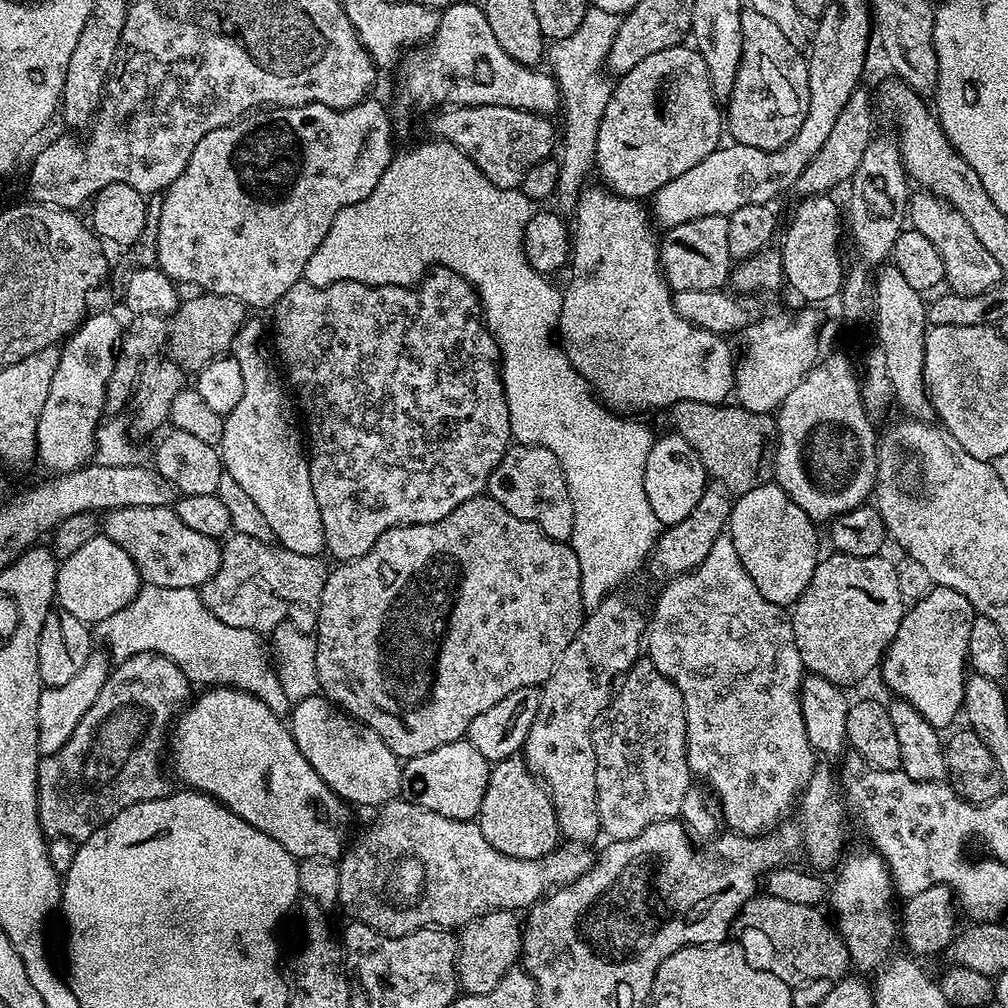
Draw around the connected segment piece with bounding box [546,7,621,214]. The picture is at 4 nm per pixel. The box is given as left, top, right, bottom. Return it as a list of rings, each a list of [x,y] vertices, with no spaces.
[[[589,7],[582,18],[582,26],[570,34],[570,38],[555,41],[547,49],[546,64],[551,75],[556,77],[556,85],[560,88],[560,102],[564,112],[564,128],[562,124],[562,148],[564,153],[558,156],[560,177],[554,197],[559,211],[571,213],[576,207],[581,192],[586,187],[588,175],[593,175],[596,166],[596,147],[598,146],[598,126],[602,126],[602,114],[606,114],[606,102],[610,102],[614,87],[611,79],[606,77],[606,65],[610,48],[614,46],[614,38],[618,34],[621,17],[615,12],[598,10]]]

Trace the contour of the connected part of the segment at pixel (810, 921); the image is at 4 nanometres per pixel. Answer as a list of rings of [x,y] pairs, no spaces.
[[[763,894],[749,900],[736,917],[734,925],[734,936],[746,954],[746,962],[750,962],[750,966],[758,970],[772,972],[774,978],[782,978],[782,982],[790,986],[805,984],[814,978],[826,978],[833,982],[839,980],[850,968],[848,951],[843,938],[830,923],[829,917],[824,917],[820,911],[819,907],[798,906],[798,902],[786,902],[782,898]]]

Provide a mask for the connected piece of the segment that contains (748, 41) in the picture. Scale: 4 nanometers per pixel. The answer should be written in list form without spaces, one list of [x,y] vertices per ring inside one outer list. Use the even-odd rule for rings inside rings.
[[[745,7],[744,12],[740,16],[742,22],[742,58],[738,66],[738,78],[734,78],[734,90],[730,94],[730,98],[726,102],[726,132],[728,132],[733,141],[746,146],[754,146],[757,150],[771,150],[773,148],[781,148],[786,146],[786,142],[790,142],[790,138],[794,138],[794,134],[798,134],[798,130],[802,126],[802,122],[806,118],[806,110],[810,106],[810,82],[808,81],[808,62],[803,51],[790,46],[789,39],[785,37],[775,22],[770,22],[763,14],[758,14],[757,10]]]

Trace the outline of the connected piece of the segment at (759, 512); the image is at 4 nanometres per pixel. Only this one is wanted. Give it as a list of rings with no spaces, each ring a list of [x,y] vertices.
[[[769,482],[733,499],[726,532],[732,537],[734,550],[738,550],[738,558],[742,558],[742,566],[754,578],[754,586],[758,586],[762,598],[791,606],[806,586],[810,586],[810,578],[814,578],[814,570],[822,559],[816,528],[798,502],[790,499],[779,484]]]

